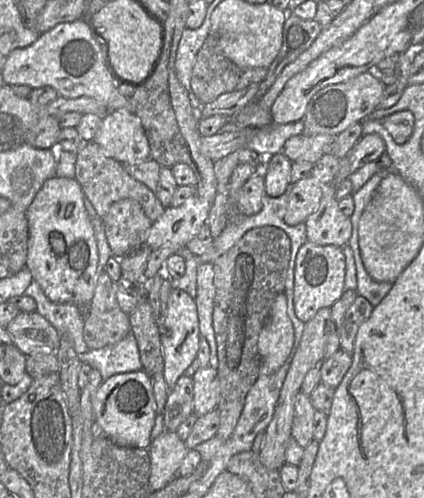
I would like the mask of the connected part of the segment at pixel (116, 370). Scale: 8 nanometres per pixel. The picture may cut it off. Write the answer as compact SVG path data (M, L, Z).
M129 333L120 342L79 355L81 363L100 372L103 381L112 376L143 370L137 341Z

